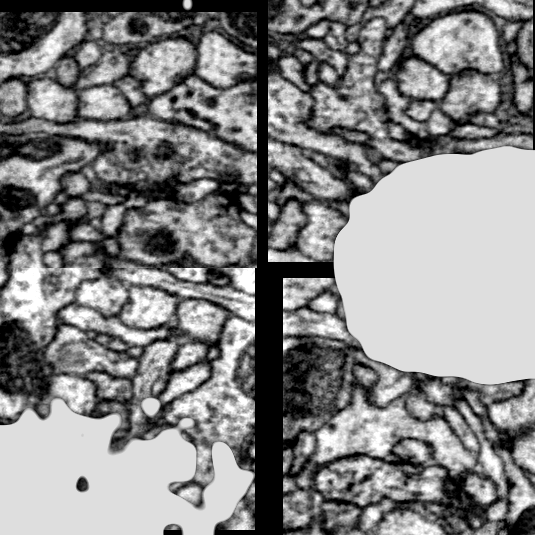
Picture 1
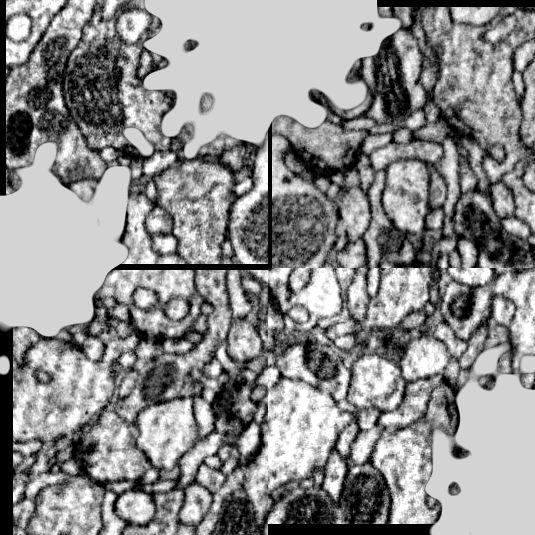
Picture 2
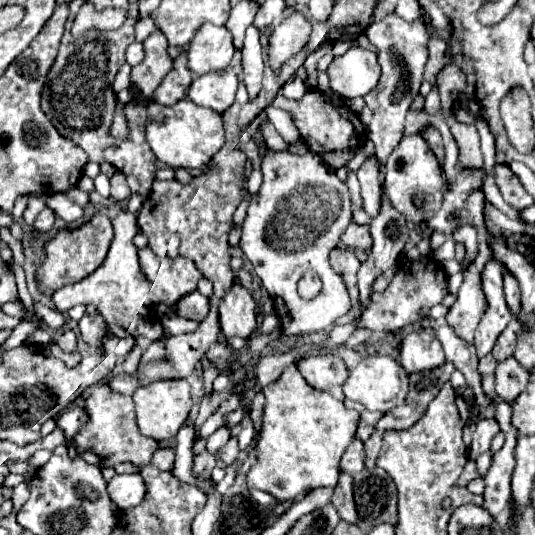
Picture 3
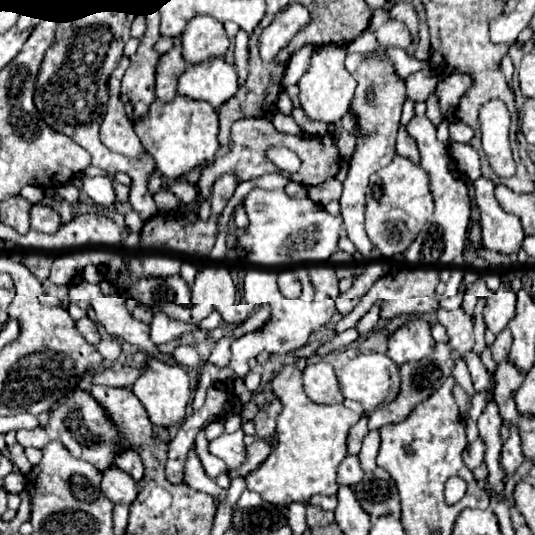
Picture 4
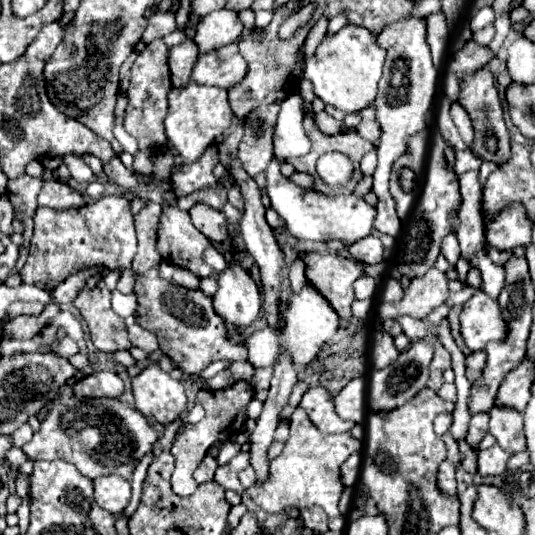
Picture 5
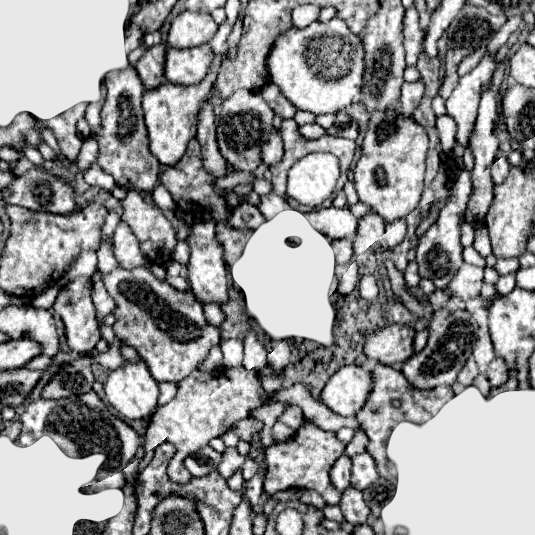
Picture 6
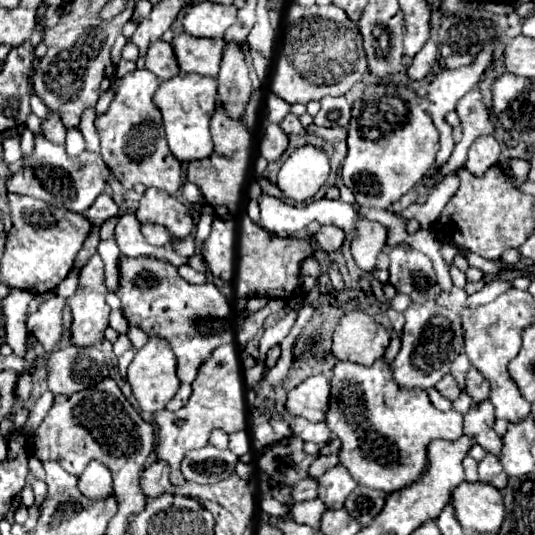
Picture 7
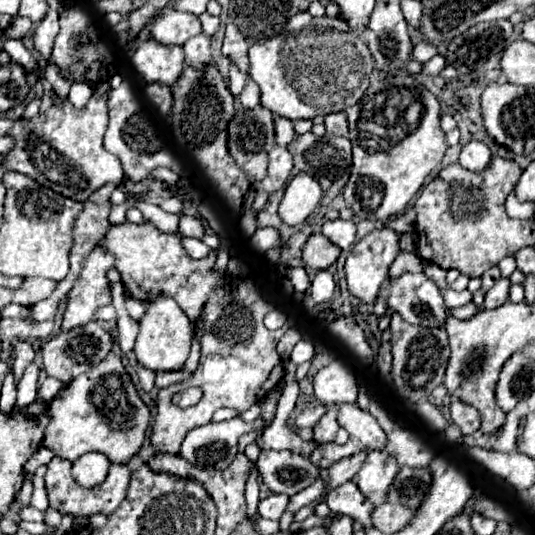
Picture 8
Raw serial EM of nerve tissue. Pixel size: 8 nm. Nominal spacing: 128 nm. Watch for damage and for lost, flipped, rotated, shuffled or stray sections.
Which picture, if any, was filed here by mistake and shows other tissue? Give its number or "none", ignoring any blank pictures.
1

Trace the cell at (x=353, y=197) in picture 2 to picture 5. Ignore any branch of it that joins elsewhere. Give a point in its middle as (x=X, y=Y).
(x=406, y=93)

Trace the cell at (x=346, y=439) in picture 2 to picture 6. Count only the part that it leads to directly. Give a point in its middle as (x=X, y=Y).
(x=354, y=509)

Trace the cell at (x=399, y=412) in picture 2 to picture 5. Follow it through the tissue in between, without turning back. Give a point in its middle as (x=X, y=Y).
(x=387, y=389)

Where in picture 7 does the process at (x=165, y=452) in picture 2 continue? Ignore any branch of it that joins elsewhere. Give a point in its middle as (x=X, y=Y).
(x=153, y=379)

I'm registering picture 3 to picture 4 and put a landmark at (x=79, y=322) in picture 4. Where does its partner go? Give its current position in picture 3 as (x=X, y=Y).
(x=59, y=350)

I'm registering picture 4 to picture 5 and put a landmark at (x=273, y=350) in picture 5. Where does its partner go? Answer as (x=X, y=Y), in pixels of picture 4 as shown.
(x=268, y=334)

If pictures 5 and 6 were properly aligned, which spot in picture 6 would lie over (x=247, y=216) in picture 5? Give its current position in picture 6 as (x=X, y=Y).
(x=228, y=221)

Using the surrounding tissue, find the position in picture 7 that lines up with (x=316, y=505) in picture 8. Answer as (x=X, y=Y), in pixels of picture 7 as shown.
(x=282, y=518)

